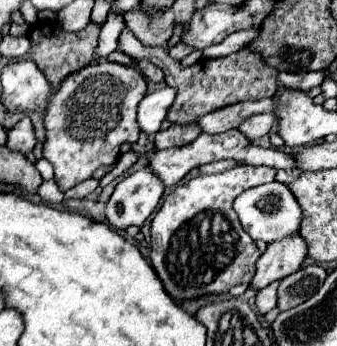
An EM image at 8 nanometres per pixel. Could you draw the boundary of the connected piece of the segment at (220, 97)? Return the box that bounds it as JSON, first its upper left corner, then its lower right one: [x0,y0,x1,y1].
[119,28,277,124]

